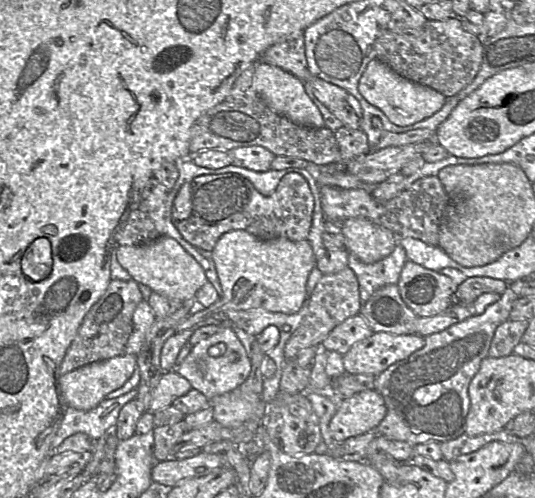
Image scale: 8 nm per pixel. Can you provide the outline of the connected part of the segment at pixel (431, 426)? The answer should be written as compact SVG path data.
M508 286L499 301L488 306L484 313L473 315L441 332L425 337L425 344L420 350L377 375L374 389L381 394L387 408L385 417L375 429L377 433L411 445L426 442L442 443L462 435L470 406L469 383L479 370L481 361L488 356L495 330L509 320L513 303L517 298L518 296Z

